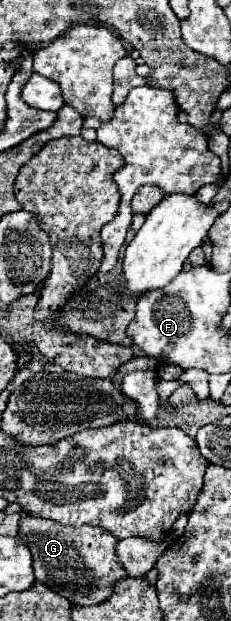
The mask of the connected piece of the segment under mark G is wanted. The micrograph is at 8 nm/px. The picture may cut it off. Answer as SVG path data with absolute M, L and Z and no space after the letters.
M20 513L18 539L22 539L32 553L34 577L48 585L52 591L66 597L72 605L94 605L106 601L112 593L114 581L128 575L114 553L118 539L102 527L66 527L50 519Z

